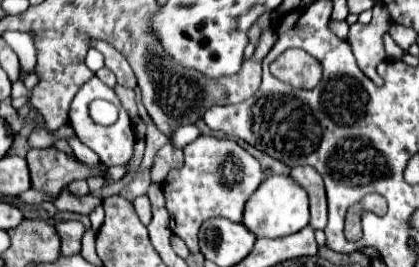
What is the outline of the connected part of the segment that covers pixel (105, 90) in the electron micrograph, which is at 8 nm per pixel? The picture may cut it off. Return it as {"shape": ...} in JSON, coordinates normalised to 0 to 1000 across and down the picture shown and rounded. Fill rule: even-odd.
{"shape":[[[220,288],[215,307],[203,311],[196,333],[186,341],[186,356],[177,363],[177,378],[172,378],[172,393],[167,393],[167,423],[162,423],[162,461],[172,468],[172,483],[177,483],[177,498],[186,506],[186,521],[191,521],[205,551],[215,551],[215,558],[239,588],[239,603],[243,603],[253,625],[263,625],[263,618],[291,618],[291,610],[305,610],[305,603],[315,596],[315,581],[320,581],[320,543],[325,543],[325,498],[320,498],[320,483],[315,483],[310,438],[305,438],[305,423],[301,423],[301,408],[291,401],[282,356],[272,348],[272,333],[243,318],[234,288]],[[224,371],[258,371],[263,386],[272,386],[272,393],[286,408],[286,438],[282,438],[282,453],[277,453],[272,468],[248,476],[248,468],[234,468],[234,461],[220,453],[220,438],[210,431],[210,393],[215,393]]]}

